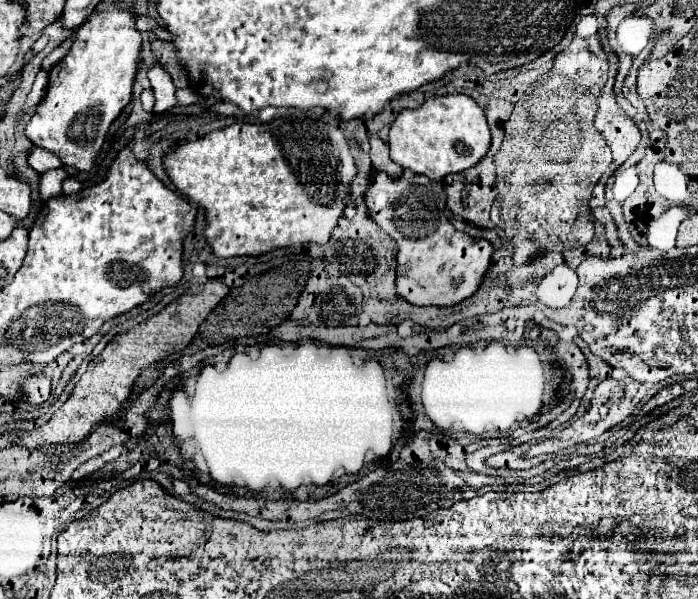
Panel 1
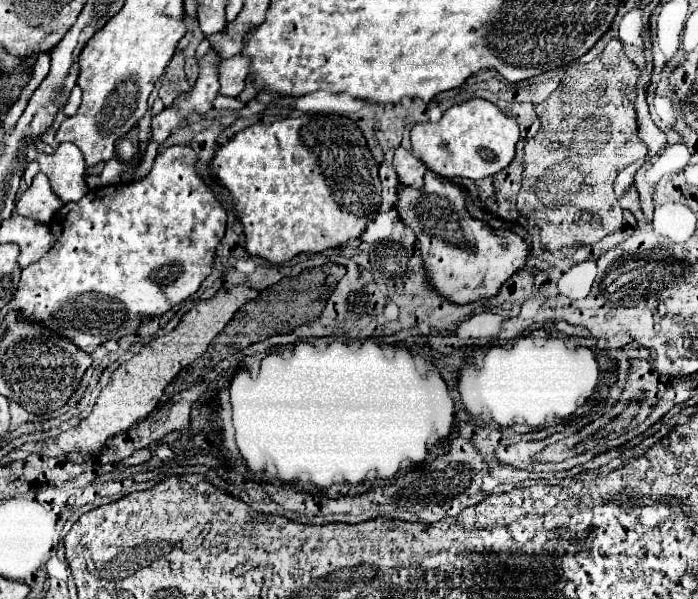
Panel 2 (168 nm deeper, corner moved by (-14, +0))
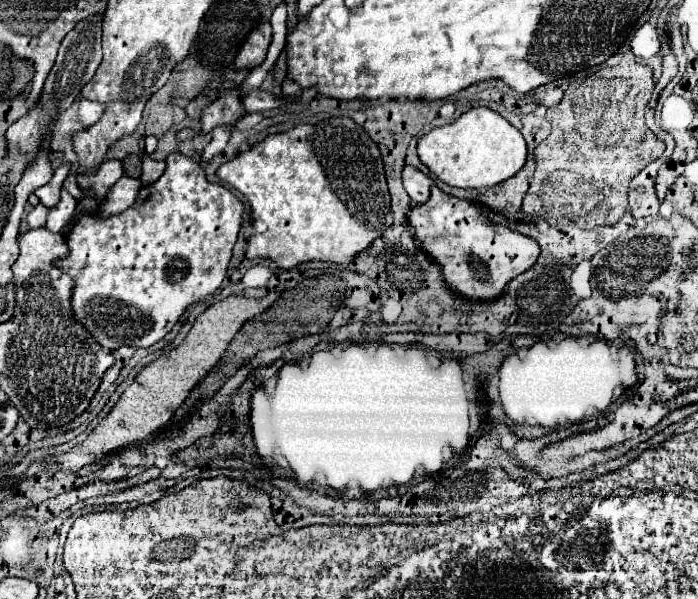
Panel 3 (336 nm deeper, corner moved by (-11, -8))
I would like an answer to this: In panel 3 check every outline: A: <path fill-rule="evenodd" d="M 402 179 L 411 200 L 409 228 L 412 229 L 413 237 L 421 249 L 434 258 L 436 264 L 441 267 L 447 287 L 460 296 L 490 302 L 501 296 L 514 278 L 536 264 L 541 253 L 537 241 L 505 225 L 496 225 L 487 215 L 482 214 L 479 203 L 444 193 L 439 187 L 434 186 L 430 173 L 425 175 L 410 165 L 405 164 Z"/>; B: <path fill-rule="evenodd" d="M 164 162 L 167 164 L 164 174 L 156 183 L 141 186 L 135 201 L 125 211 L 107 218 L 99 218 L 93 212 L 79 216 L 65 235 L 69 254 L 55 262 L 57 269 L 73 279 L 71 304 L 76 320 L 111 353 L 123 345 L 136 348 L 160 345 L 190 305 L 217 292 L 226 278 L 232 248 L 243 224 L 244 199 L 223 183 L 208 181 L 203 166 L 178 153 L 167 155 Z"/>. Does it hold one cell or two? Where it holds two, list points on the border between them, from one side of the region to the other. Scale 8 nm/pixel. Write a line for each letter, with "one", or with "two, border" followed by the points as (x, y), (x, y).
A: two, border (433, 185), (430, 188), (430, 194), (426, 202), (411, 206)
B: one

